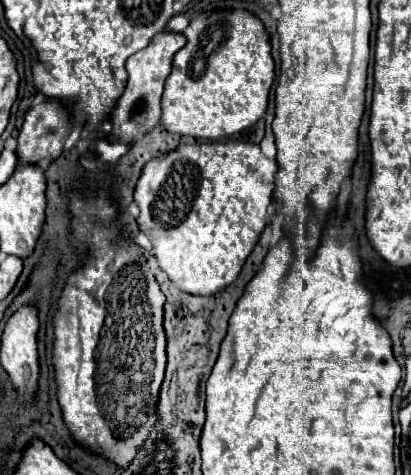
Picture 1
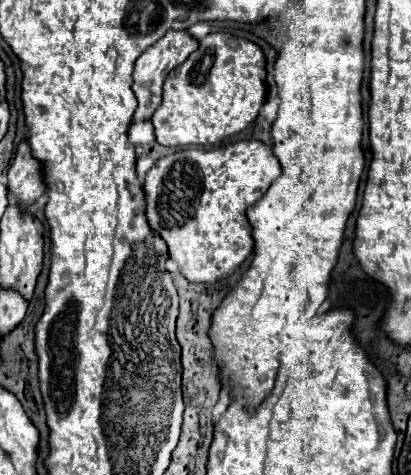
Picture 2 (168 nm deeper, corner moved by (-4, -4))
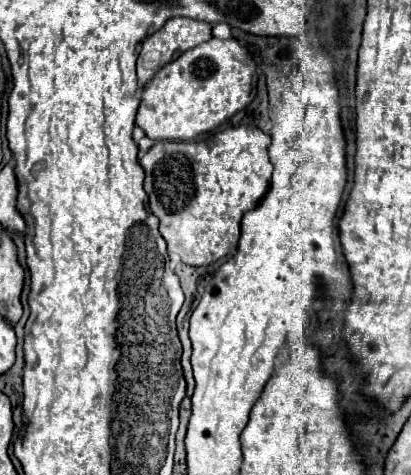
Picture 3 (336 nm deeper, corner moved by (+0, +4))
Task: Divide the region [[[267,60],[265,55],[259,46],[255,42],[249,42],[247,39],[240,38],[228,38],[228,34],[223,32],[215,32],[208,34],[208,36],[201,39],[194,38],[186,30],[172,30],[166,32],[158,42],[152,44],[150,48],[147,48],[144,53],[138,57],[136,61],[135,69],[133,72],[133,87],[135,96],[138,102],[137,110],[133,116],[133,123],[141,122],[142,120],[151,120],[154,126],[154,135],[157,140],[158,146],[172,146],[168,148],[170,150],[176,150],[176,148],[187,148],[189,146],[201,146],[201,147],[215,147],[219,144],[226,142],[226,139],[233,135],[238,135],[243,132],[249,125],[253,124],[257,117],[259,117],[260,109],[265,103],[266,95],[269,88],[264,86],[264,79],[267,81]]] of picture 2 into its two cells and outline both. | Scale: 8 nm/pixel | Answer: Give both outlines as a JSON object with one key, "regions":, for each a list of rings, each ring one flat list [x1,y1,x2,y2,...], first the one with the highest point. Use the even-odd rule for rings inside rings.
{"regions":[[[172,30,166,32,158,42,152,44,138,57,133,72,133,87,138,102,133,116,133,123,151,120,154,111,159,108,163,99,164,79,170,71,185,62,186,57,199,47,199,39,191,36,186,30]],[[215,32,213,34,208,34,208,36,199,39,199,47,195,52,186,57,185,62,182,62,179,66,170,71,168,76,164,79,163,83,163,99,159,108,154,111,151,121,154,126,154,135,157,140,158,146,172,146,168,148,170,150,176,150,176,148,187,148,189,146,201,146,201,147,215,147,219,144,226,142,226,139,232,137,233,135,238,135,243,132,249,125,253,124,257,117,259,117,260,109,265,103,266,95,269,88,266,89,264,86,264,79,267,81,267,60,265,55,259,46,255,42,249,42,247,39,240,38,228,38,228,34,223,32]]]}

